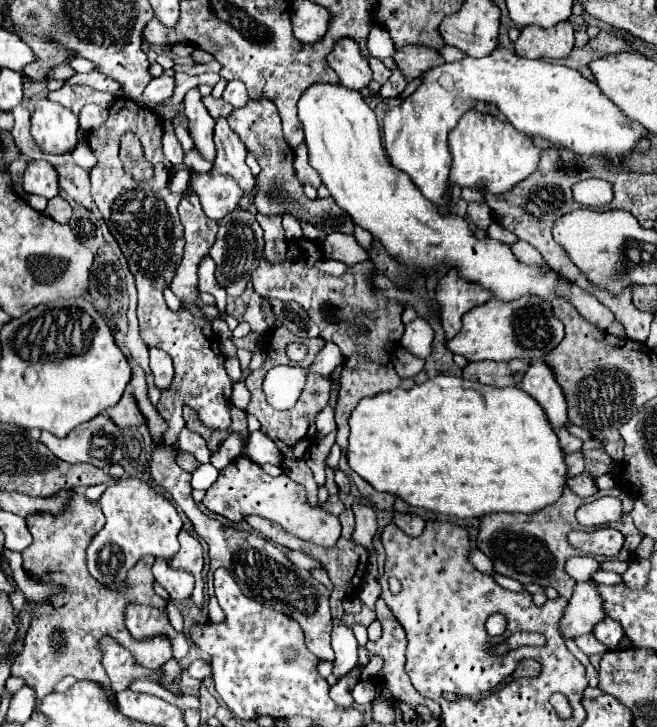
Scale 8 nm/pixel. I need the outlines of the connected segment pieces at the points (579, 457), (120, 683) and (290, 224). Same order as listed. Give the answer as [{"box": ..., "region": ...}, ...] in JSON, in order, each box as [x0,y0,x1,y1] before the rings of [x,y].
[{"box":[566,450,584,478],"region":[[[578,450],[574,454],[566,454],[566,464],[568,464],[568,478],[584,472],[584,454],[582,454],[582,450]]]},{"box":[98,636,162,692],"region":[[[102,636],[102,640],[98,642],[102,648],[102,664],[106,668],[106,674],[112,682],[114,692],[122,692],[126,688],[130,688],[130,684],[140,678],[140,680],[150,680],[150,682],[158,682],[162,680],[162,670],[150,670],[150,668],[142,668],[134,656],[122,648],[122,644],[118,644],[116,640],[110,640],[110,636]]]},{"box":[282,214,303,240],"region":[[[287,214],[286,216],[283,216],[282,225],[287,240],[299,239],[303,236],[300,223],[291,214]]]}]

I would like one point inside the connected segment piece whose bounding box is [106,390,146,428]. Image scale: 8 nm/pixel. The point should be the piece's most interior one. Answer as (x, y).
(125, 413)

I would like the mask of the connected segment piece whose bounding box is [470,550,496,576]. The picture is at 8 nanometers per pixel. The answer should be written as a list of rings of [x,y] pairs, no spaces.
[[[472,550],[470,562],[472,562],[478,570],[482,570],[484,574],[488,574],[488,576],[494,576],[494,574],[496,574],[496,572],[494,572],[494,566],[492,566],[492,560],[490,560],[486,554],[482,554],[480,550]]]

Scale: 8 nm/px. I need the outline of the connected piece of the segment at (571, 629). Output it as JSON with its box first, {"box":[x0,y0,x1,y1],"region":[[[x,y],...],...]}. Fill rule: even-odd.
{"box":[560,580,606,638],"region":[[[586,580],[576,582],[574,596],[568,602],[564,618],[560,622],[560,630],[564,638],[578,638],[582,634],[592,632],[594,624],[606,618],[602,610],[602,596],[598,592],[598,582]]]}

